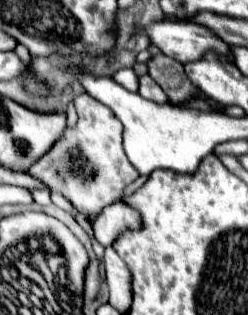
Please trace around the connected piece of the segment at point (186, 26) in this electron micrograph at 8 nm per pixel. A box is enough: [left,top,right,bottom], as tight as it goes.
[143,22,231,64]

